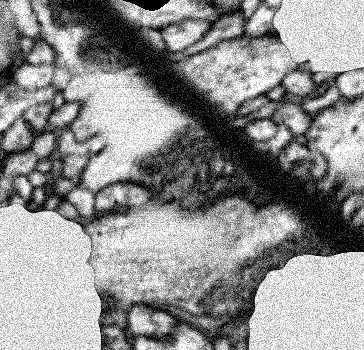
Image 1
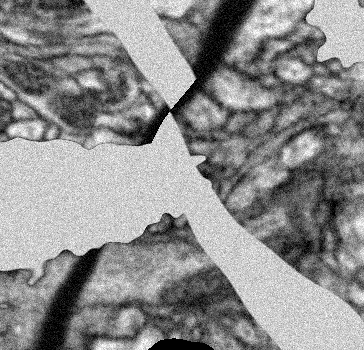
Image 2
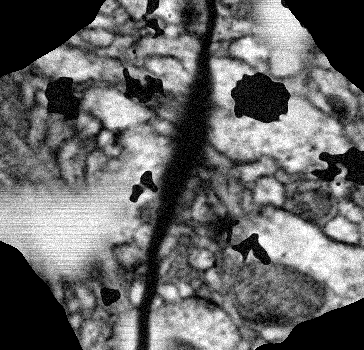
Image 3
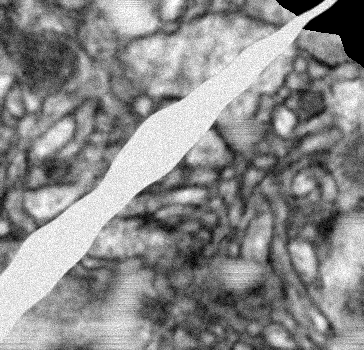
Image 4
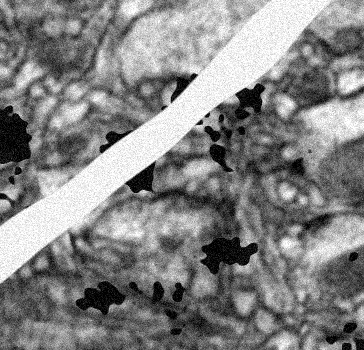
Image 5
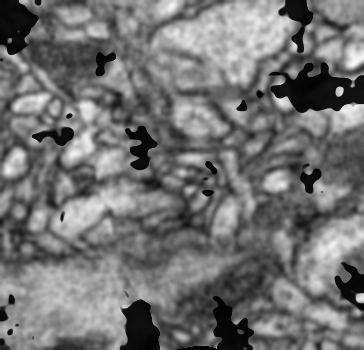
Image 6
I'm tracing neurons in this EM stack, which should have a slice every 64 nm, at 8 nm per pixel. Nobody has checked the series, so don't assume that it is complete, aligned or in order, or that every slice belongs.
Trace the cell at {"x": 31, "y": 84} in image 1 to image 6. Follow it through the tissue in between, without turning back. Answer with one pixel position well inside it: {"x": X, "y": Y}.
{"x": 35, "y": 104}

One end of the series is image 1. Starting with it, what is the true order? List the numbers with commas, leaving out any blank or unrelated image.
1, 2, 6, 4, 5, 3

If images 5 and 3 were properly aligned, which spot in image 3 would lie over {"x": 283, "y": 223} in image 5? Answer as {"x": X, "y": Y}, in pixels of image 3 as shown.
{"x": 183, "y": 278}

